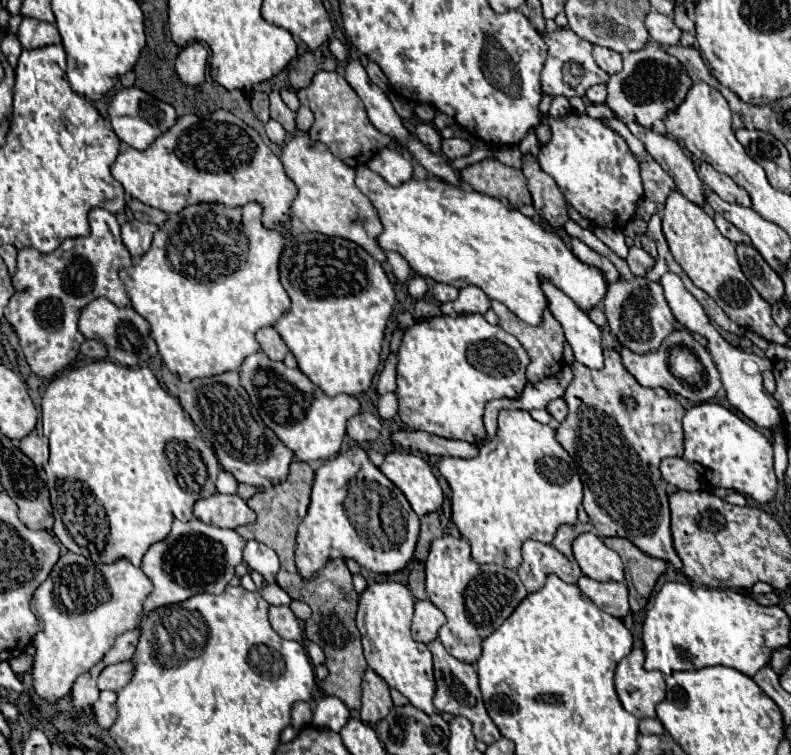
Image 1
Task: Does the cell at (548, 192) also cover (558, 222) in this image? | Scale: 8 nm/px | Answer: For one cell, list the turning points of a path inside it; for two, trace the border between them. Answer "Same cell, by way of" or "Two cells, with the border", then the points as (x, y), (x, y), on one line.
Same cell, by way of (562, 217)

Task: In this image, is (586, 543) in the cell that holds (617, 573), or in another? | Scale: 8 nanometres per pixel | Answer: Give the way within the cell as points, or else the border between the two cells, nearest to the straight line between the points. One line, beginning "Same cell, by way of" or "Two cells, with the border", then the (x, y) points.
Same cell, by way of (597, 561)

